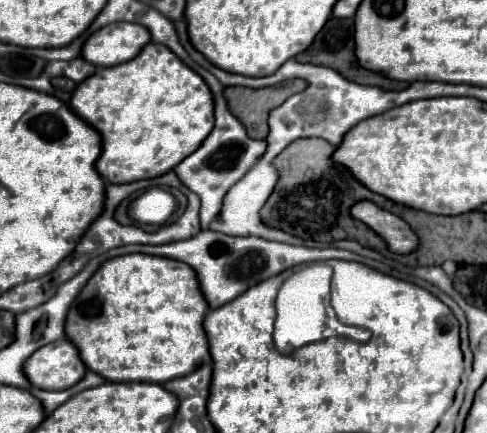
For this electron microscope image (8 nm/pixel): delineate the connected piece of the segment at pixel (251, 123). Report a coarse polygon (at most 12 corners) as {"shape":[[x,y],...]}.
{"shape":[[308,84],[226,88],[230,112],[250,138],[268,136],[268,114]]}

